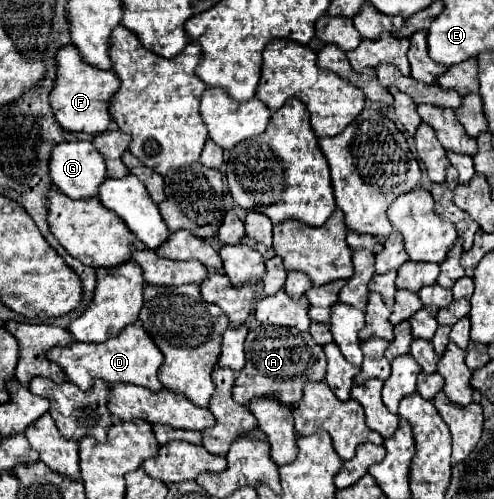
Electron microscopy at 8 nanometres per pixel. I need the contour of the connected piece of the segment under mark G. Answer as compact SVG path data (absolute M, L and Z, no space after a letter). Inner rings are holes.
M63 141L53 147L51 159L49 159L49 175L51 183L69 197L95 197L99 191L99 185L105 181L105 165L103 157L99 157L99 151L89 141Z

